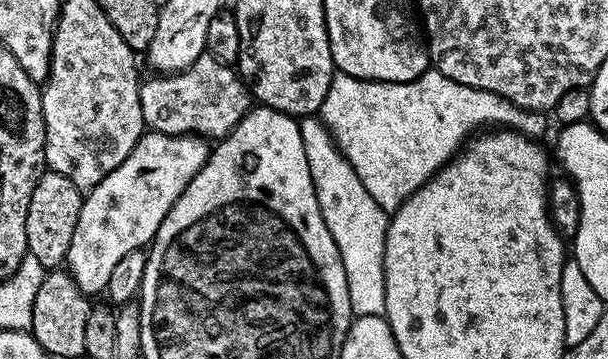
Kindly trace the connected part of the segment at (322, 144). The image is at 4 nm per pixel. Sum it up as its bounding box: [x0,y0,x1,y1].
[299,115,389,317]

